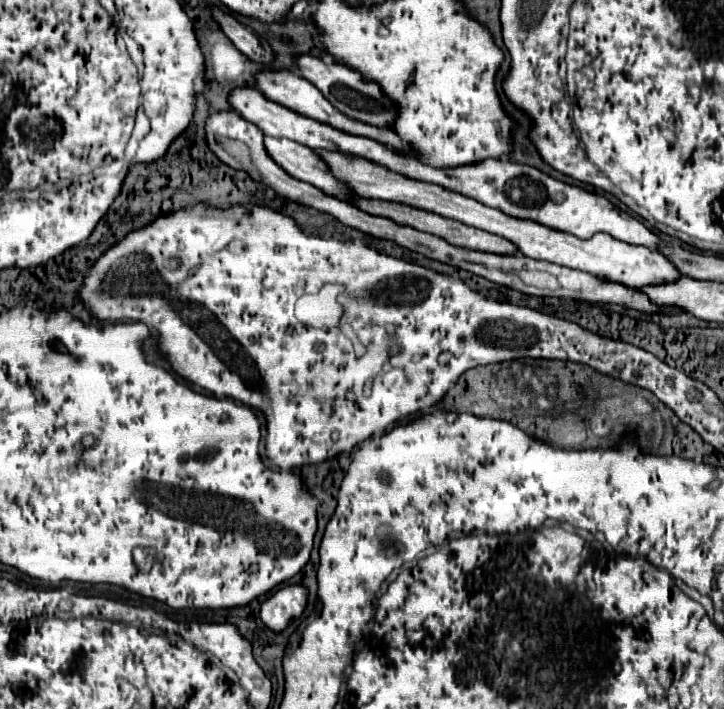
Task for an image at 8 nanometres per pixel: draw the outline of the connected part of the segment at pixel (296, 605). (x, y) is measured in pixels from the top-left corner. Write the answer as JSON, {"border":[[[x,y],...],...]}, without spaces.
{"border":[[[286,586],[262,604],[260,618],[272,632],[282,632],[290,620],[300,618],[306,608],[308,592],[302,586]]]}

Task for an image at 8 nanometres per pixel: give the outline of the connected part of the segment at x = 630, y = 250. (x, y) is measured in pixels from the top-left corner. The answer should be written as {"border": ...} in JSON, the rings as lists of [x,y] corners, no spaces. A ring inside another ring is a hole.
{"border":[[[320,148],[314,150],[314,154],[328,166],[330,174],[338,182],[344,182],[356,194],[362,194],[362,196],[368,196],[368,198],[386,198],[386,200],[392,200],[392,202],[402,202],[402,204],[416,206],[416,208],[440,214],[444,218],[452,218],[452,220],[464,222],[468,226],[492,232],[496,236],[502,236],[502,238],[510,240],[518,248],[518,252],[528,256],[528,258],[548,260],[548,262],[554,262],[554,264],[560,264],[560,266],[566,266],[566,268],[590,272],[590,274],[600,276],[600,278],[624,282],[626,286],[634,286],[634,288],[646,286],[648,282],[668,282],[666,278],[680,278],[680,272],[672,266],[672,262],[668,262],[668,258],[664,258],[660,252],[650,250],[646,246],[628,244],[628,242],[616,240],[616,238],[612,238],[610,234],[604,234],[604,232],[594,234],[588,240],[574,238],[572,234],[552,230],[544,224],[508,216],[508,214],[504,214],[496,208],[484,206],[478,200],[468,198],[460,192],[448,190],[440,184],[420,182],[420,180],[408,178],[404,174],[398,174],[398,172],[394,172],[394,170],[390,170],[390,168],[378,164],[378,162],[372,162],[368,158],[362,158],[362,156],[354,156],[354,154],[346,154],[346,152],[330,152],[330,150],[320,150]]]}

